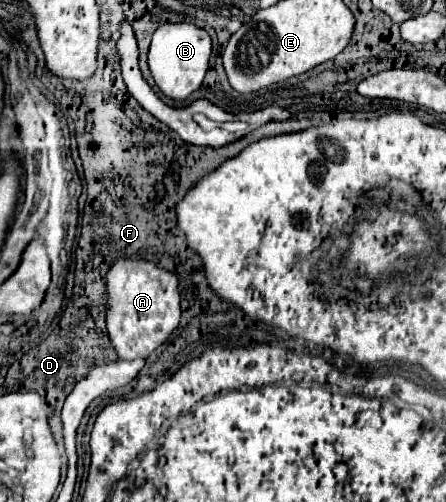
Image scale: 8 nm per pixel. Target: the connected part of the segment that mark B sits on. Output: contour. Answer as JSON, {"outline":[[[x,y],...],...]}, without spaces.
{"outline":[[[165,23],[153,33],[149,47],[149,71],[161,93],[173,101],[185,101],[201,87],[209,67],[209,55],[211,37],[203,29],[195,27],[193,23]]]}

